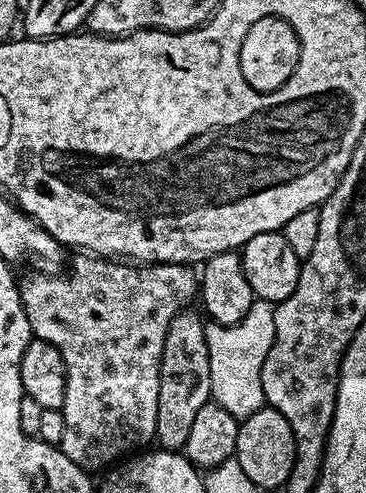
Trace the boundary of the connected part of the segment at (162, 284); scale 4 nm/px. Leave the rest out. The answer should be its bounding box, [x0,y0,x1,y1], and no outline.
[19,253,199,473]

